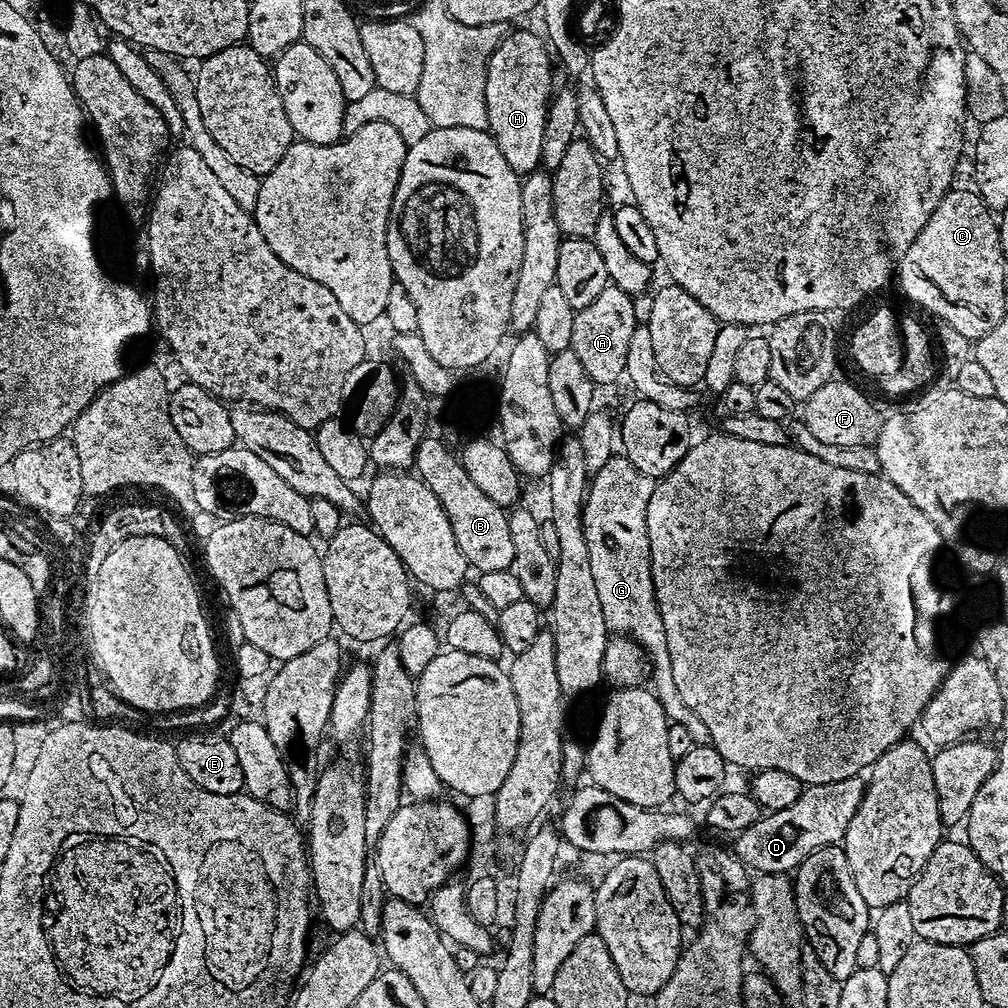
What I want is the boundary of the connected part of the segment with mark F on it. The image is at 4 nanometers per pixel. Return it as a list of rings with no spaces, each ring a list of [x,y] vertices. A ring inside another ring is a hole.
[[[834,378],[826,382],[826,386],[814,390],[814,394],[803,401],[804,424],[808,427],[809,434],[828,448],[864,448],[867,444],[868,447],[875,445],[882,415],[868,401],[866,393],[859,392],[850,381],[840,379]]]

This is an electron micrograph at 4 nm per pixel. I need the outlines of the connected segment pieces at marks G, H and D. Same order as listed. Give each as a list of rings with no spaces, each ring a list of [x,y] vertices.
[[[614,454],[602,466],[602,470],[596,472],[590,480],[590,487],[586,493],[584,506],[584,537],[588,543],[590,554],[590,571],[594,574],[594,586],[598,590],[598,599],[602,606],[602,618],[606,620],[606,626],[612,636],[624,636],[648,653],[650,665],[650,688],[655,692],[662,704],[662,709],[673,724],[681,724],[690,732],[693,742],[708,740],[706,726],[682,702],[682,694],[678,694],[678,686],[674,686],[674,674],[670,670],[670,654],[666,646],[666,626],[662,626],[662,614],[656,601],[656,591],[652,582],[650,570],[650,538],[646,534],[646,506],[650,502],[650,494],[654,494],[657,481],[651,480],[646,474],[638,474],[634,466],[623,454]]]
[[[509,31],[488,59],[484,91],[487,131],[492,133],[494,142],[498,142],[498,150],[502,150],[502,158],[506,158],[510,170],[521,178],[541,167],[542,136],[554,92],[552,64],[554,66],[549,45],[540,32]]]
[[[863,775],[805,786],[794,806],[761,815],[746,831],[735,837],[734,855],[745,868],[756,874],[795,873],[801,862],[814,854],[814,850],[843,841],[850,818],[854,818],[854,814],[858,814],[858,806],[862,806],[865,787]]]

